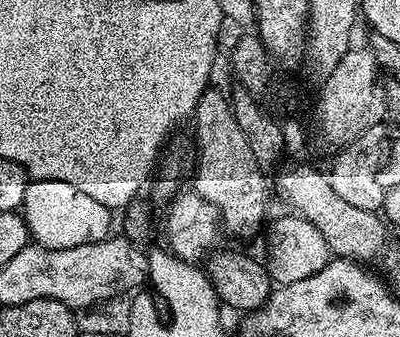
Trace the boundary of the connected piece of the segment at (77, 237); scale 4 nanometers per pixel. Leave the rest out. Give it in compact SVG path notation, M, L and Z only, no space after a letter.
M33 180L24 192L24 202L21 207L22 216L25 217L25 224L29 228L32 241L45 249L71 249L73 246L90 244L93 241L101 241L109 238L112 233L111 216L112 209L109 209L101 202L98 202L83 190L78 190L69 182L58 180Z

